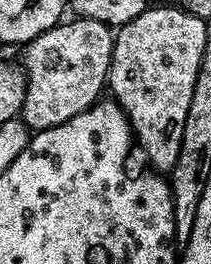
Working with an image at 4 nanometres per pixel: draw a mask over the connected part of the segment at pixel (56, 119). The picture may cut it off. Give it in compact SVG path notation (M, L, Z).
M79 16L74 23L63 23L51 27L24 47L23 69L27 75L27 93L25 93L25 103L20 117L30 131L55 128L55 124L67 124L67 120L71 120L73 116L79 116L79 112L91 108L99 101L102 97L101 89L104 91L109 81L114 37L114 31L107 24Z

